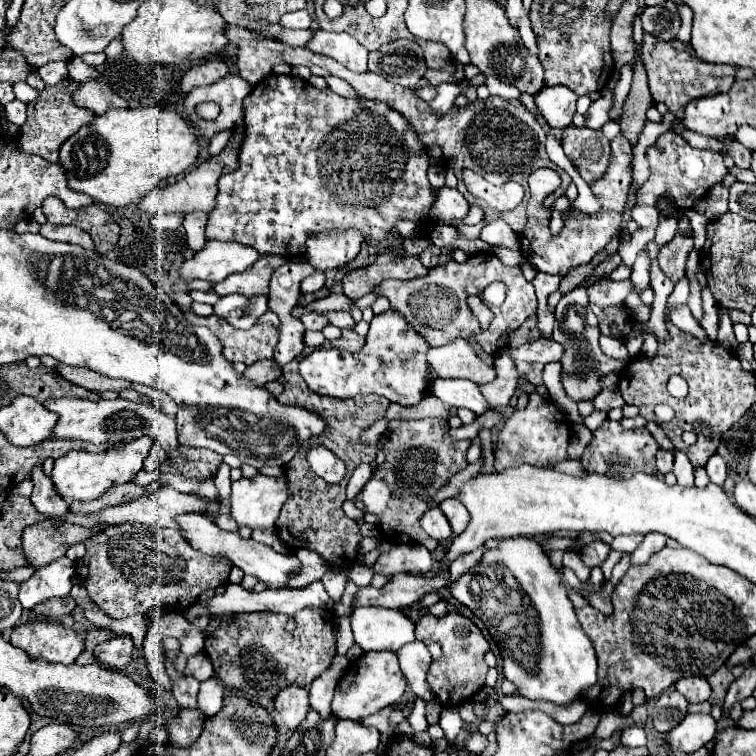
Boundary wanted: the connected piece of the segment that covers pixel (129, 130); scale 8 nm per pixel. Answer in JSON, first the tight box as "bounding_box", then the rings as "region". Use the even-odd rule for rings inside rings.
{"bounding_box":[60,106,200,206],"region":[[[158,106],[108,110],[96,116],[90,126],[82,126],[60,148],[60,164],[68,174],[72,190],[86,192],[94,202],[110,206],[138,204],[144,194],[170,176],[188,170],[200,154],[200,142],[194,126],[180,114]]]}

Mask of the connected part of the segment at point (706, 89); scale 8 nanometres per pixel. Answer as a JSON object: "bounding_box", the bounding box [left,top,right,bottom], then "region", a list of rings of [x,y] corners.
{"bounding_box":[642,34,736,120],"region":[[[650,34],[644,36],[642,62],[646,66],[648,86],[650,86],[650,94],[654,102],[664,102],[678,120],[682,120],[684,108],[688,102],[696,98],[720,94],[720,92],[728,92],[728,88],[732,88],[736,78],[736,68],[732,68],[730,64],[722,64],[722,76],[716,76],[718,66],[700,60],[696,52],[692,52],[690,44],[682,44],[680,40],[662,42]]]}

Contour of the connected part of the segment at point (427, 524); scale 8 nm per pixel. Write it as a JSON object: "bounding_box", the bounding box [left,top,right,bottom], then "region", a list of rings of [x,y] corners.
{"bounding_box":[420,508,452,542],"region":[[[430,508],[422,518],[420,518],[422,528],[426,530],[426,534],[438,542],[448,540],[452,536],[450,524],[446,520],[446,516],[440,512],[440,508]]]}

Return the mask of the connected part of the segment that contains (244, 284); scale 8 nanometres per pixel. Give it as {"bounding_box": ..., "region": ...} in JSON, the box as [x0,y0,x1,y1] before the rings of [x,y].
{"bounding_box":[214,256,288,296],"region":[[[260,256],[250,268],[246,268],[240,274],[232,274],[228,278],[224,278],[222,282],[214,284],[214,290],[220,296],[226,294],[242,294],[242,296],[258,296],[258,294],[268,294],[268,284],[270,284],[270,276],[274,272],[276,266],[286,264],[288,258],[286,256]]]}

